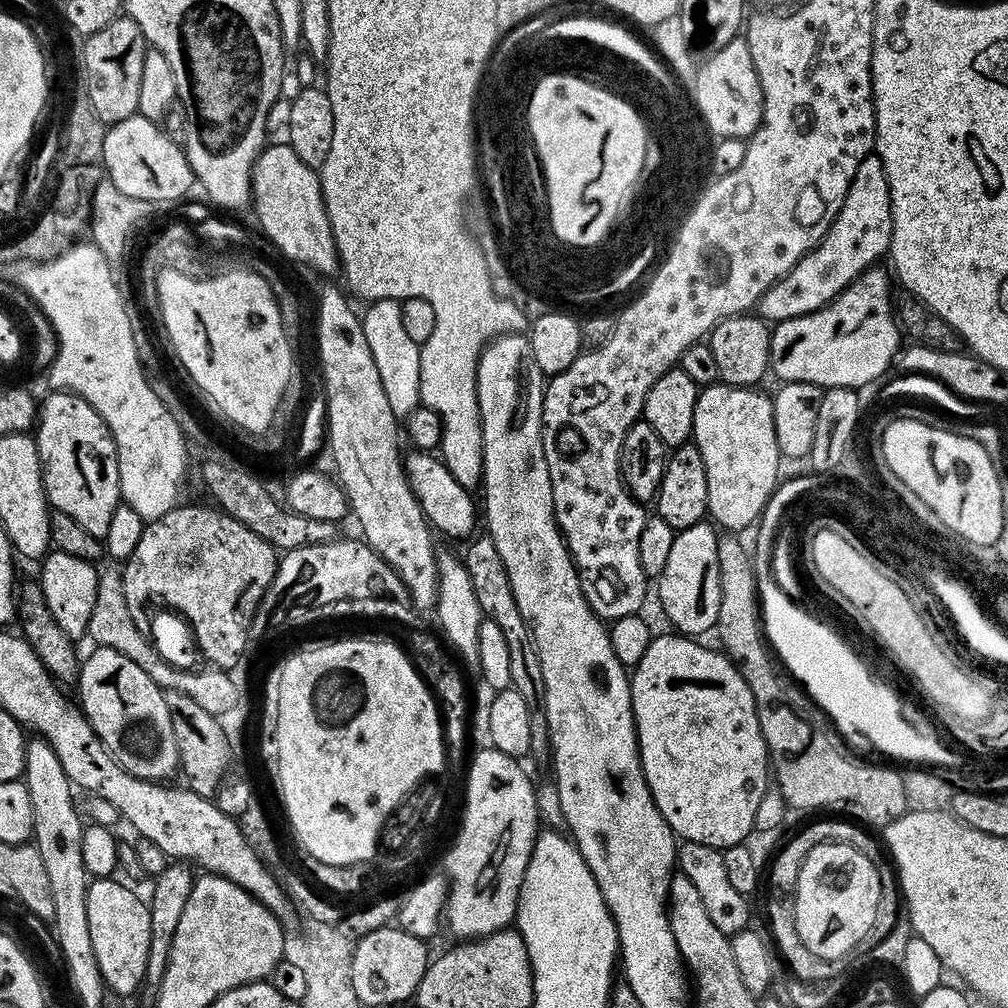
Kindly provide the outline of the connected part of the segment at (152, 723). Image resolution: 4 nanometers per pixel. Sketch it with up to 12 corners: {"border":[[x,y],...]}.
{"border":[[99,646],[78,704],[129,774],[164,782],[179,752],[142,666]]}

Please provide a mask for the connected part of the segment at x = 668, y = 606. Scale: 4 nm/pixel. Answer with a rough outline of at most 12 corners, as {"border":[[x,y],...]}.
{"border":[[679,529],[658,577],[661,610],[689,638],[716,626],[717,529]]}

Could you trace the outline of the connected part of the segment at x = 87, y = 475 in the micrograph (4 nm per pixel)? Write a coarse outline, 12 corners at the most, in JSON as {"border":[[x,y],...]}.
{"border":[[52,390],[34,428],[55,511],[104,538],[122,503],[114,438]]}

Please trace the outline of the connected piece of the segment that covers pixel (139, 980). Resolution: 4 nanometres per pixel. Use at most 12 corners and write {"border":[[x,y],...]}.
{"border":[[116,878],[89,879],[86,918],[109,993],[144,983],[150,910]]}

